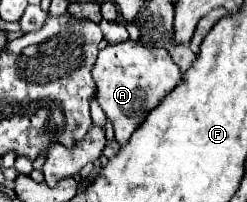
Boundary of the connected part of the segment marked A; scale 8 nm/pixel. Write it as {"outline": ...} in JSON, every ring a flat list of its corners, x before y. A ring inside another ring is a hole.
{"outline":[[124,41,118,45,106,45,100,49,98,59,92,69,92,77,98,87,98,103,114,125,114,137,120,145,124,145,130,135,142,125,146,115,162,103,162,99,174,91,174,87,182,81,182,73,178,65,170,59,164,47,148,49,136,41]]}

